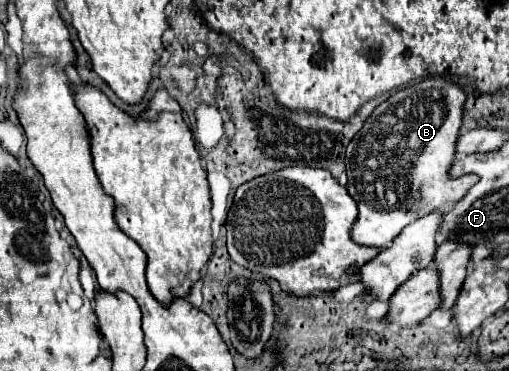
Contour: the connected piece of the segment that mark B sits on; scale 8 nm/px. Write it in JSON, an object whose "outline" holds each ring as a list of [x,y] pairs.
{"outline":[[[427,78],[413,86],[407,86],[395,94],[391,94],[385,102],[381,102],[373,114],[365,120],[363,128],[355,134],[355,138],[347,146],[347,190],[353,200],[359,200],[359,218],[351,230],[355,242],[363,246],[389,246],[397,234],[409,224],[419,220],[425,214],[435,210],[447,210],[455,202],[459,202],[469,188],[477,182],[475,174],[453,178],[449,174],[455,144],[459,138],[459,130],[463,126],[467,94],[459,84],[453,84],[445,78]]]}

